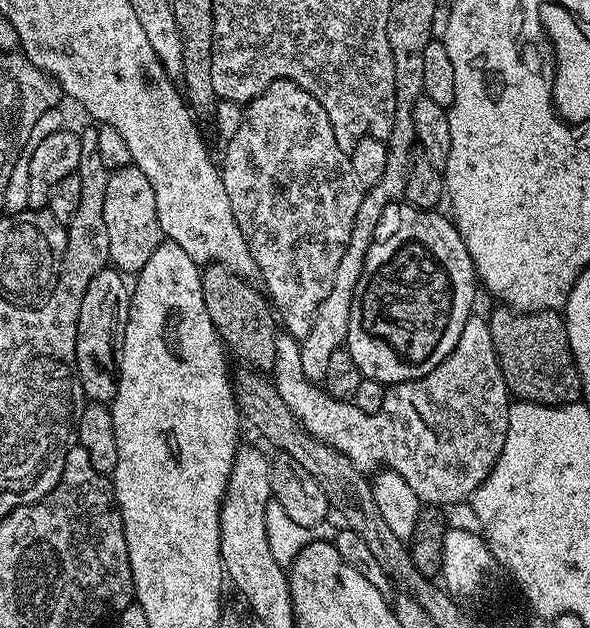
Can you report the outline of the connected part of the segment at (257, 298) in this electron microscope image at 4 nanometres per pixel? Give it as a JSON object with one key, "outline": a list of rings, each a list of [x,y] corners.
{"outline":[[[213,263],[201,272],[202,299],[206,299],[206,311],[210,311],[210,319],[219,331],[225,346],[233,354],[241,357],[257,371],[271,370],[276,352],[274,343],[278,332],[278,321],[274,316],[273,306],[263,292],[252,286],[251,280],[234,275],[225,265]]]}

